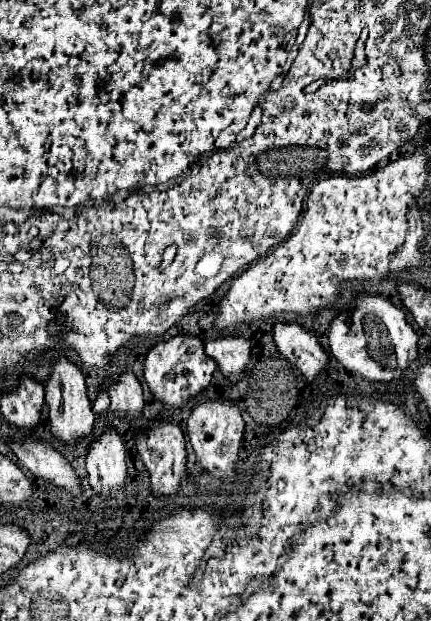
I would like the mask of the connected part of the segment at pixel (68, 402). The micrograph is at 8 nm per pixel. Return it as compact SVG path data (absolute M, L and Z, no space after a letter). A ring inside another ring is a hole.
M57 356L51 360L51 374L49 374L49 382L45 386L45 400L49 404L49 418L51 418L53 436L63 440L65 444L75 444L77 440L91 434L93 410L91 410L91 402L87 398L85 376L83 376L81 368L75 366L65 356Z

